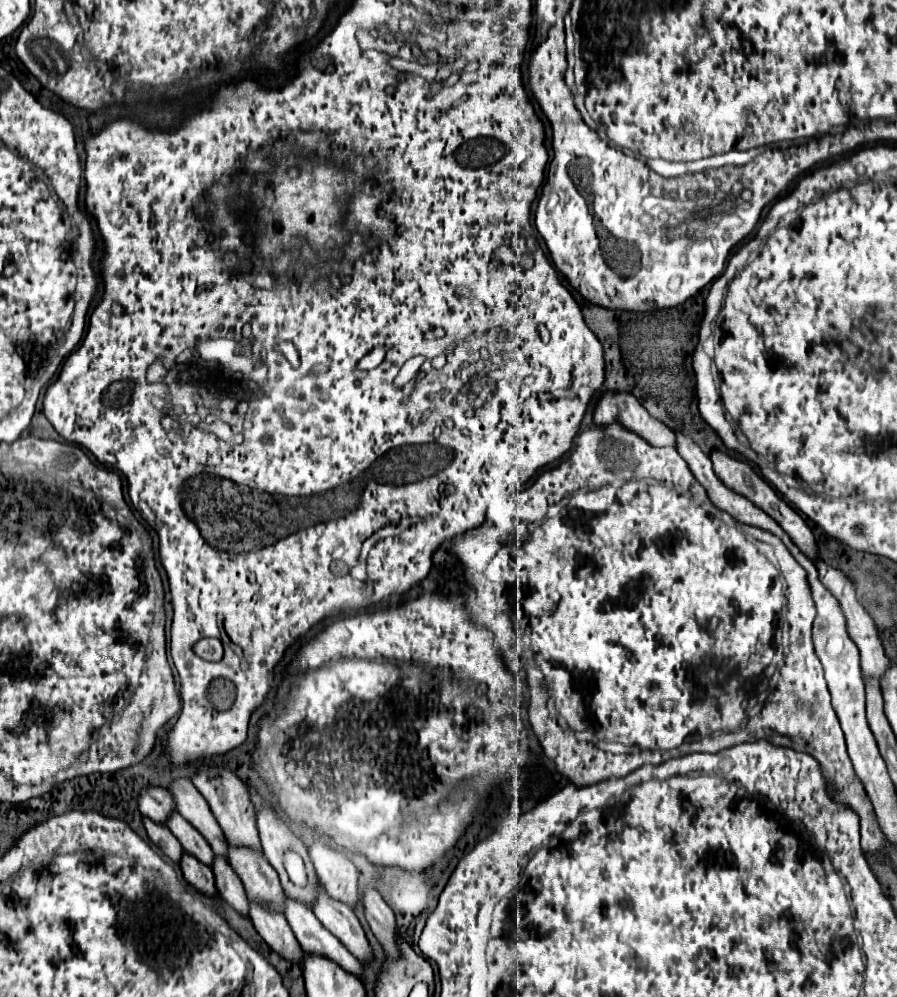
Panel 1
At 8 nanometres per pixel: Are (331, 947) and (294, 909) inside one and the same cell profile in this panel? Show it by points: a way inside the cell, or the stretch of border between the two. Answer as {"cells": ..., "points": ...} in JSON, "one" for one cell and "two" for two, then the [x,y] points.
{"cells":"one","points":[[324,939],[306,927]]}

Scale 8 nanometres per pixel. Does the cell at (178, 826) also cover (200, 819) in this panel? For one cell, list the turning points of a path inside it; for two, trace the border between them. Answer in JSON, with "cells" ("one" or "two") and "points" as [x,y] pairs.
{"cells":"two","points":[[177,813],[180,813],[204,836],[210,848],[214,851],[215,856]]}

